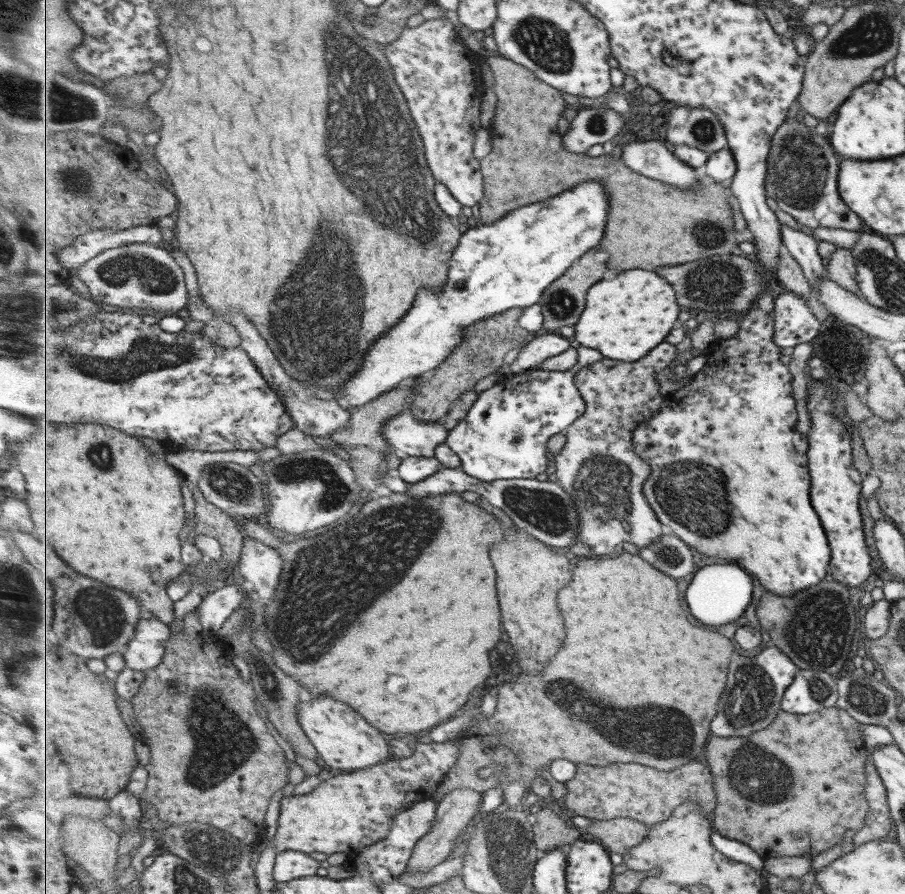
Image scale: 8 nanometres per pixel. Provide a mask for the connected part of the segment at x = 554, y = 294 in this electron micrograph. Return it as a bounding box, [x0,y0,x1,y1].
[541,252,608,332]

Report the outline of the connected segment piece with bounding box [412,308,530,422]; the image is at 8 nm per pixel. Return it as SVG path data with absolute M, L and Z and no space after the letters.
M515 308L507 310L506 313L496 314L494 318L488 318L466 330L466 340L459 346L442 366L435 371L433 379L419 388L419 392L412 404L412 412L424 420L424 422L439 422L451 413L455 402L474 386L490 376L498 374L498 370L506 363L508 352L516 350L528 343L530 330L524 329L520 325L520 318L524 316L524 308Z

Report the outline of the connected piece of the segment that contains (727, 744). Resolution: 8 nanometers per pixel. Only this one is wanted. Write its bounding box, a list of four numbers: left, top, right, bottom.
[705,706,869,860]

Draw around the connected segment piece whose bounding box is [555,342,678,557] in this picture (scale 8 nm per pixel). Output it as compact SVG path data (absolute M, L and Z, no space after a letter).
M664 342L660 350L652 352L648 358L640 362L622 362L606 358L600 364L587 366L576 378L583 397L587 399L588 410L570 429L566 430L567 444L555 456L555 462L558 481L562 482L562 486L570 494L574 494L574 497L579 500L580 507L583 508L582 530L579 530L579 538L582 539L581 542L591 546L590 556L610 556L624 542L637 545L639 549L649 548L652 544L662 541L669 532L644 490L644 486L654 472L654 467L640 457L639 451L636 450L635 433L640 425L662 412L664 406L646 406L646 404L656 400L658 394L662 394L658 376L663 374L662 372L668 366L672 366L676 358L678 358L678 348L670 342Z

